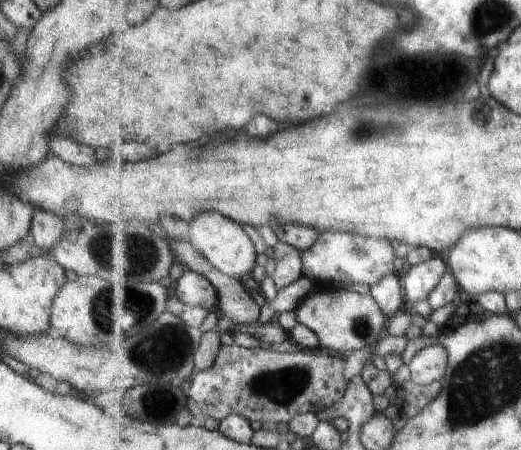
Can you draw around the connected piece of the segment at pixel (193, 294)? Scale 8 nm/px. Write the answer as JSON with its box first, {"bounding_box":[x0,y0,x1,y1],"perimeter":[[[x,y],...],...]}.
{"bounding_box":[176,269,219,310],"perimeter":[[[187,269],[176,285],[177,297],[186,306],[218,310],[219,291],[207,275]]]}

